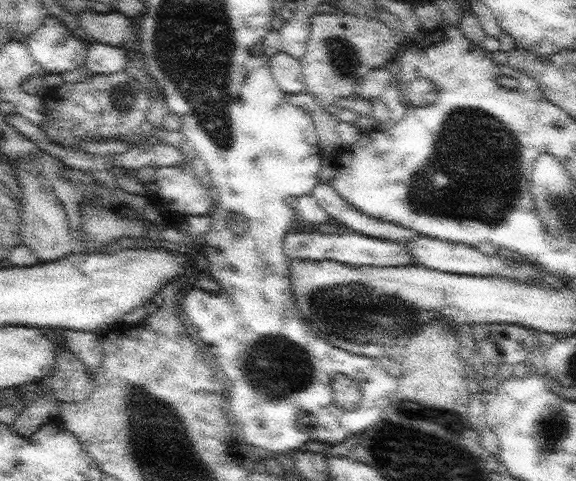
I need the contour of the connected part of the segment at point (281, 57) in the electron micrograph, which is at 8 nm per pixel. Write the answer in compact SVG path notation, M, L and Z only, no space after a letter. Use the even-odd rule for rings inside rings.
M278 52L270 60L272 74L278 85L288 94L305 92L304 75L299 58L285 52Z

